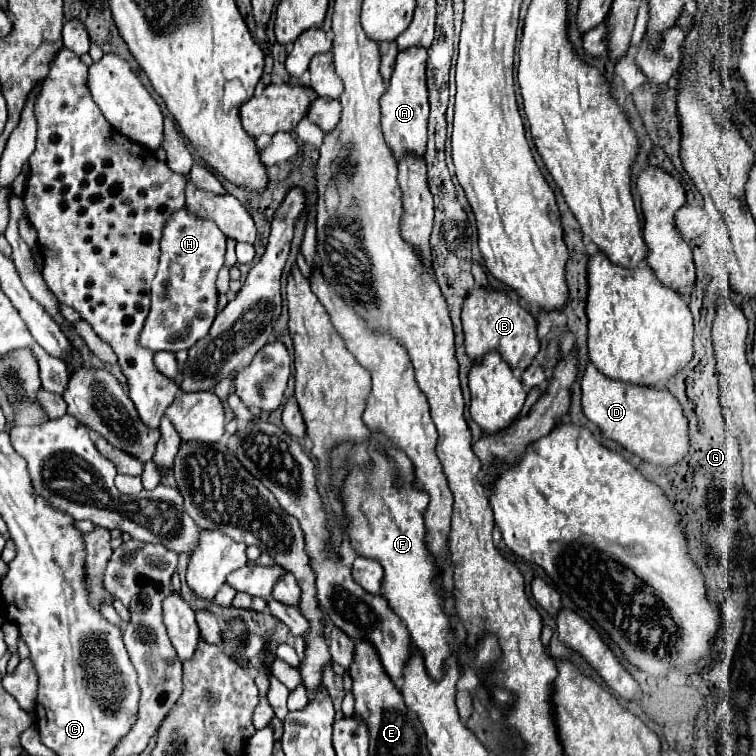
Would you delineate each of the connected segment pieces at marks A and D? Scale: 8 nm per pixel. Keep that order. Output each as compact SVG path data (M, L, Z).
M409 47L405 51L399 51L391 83L387 87L387 93L381 97L383 135L385 135L385 141L389 143L389 147L393 149L397 159L403 157L405 153L417 153L417 155L425 153L427 117L429 117L425 61L427 61L425 47Z
M589 361L581 379L581 393L585 417L599 425L605 437L621 443L627 451L655 465L673 465L687 455L687 419L679 401L667 391L667 387L643 387L625 381L613 381L599 373Z

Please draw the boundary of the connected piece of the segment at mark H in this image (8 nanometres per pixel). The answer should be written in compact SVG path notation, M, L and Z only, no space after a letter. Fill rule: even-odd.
M185 207L165 221L159 269L151 283L151 311L139 337L143 347L151 351L177 353L181 349L191 349L209 333L217 315L215 281L225 263L225 245L227 237L217 223L197 217Z

